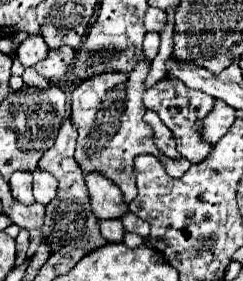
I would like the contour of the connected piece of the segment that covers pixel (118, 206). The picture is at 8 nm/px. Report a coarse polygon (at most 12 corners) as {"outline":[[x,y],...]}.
{"outline":[[104,174],[84,182],[96,218],[128,212],[120,188]]}

